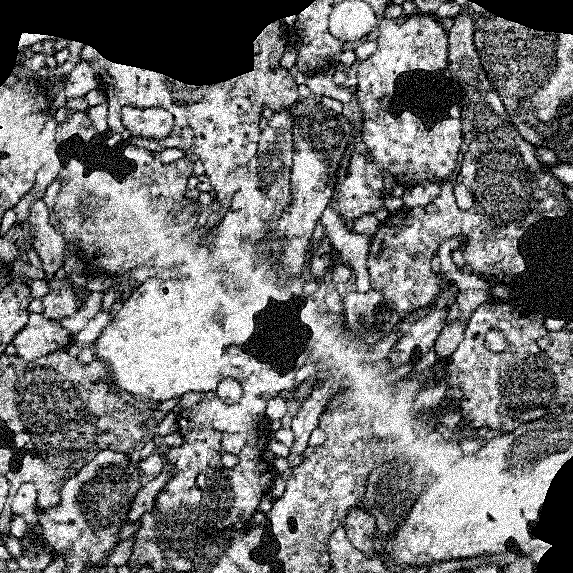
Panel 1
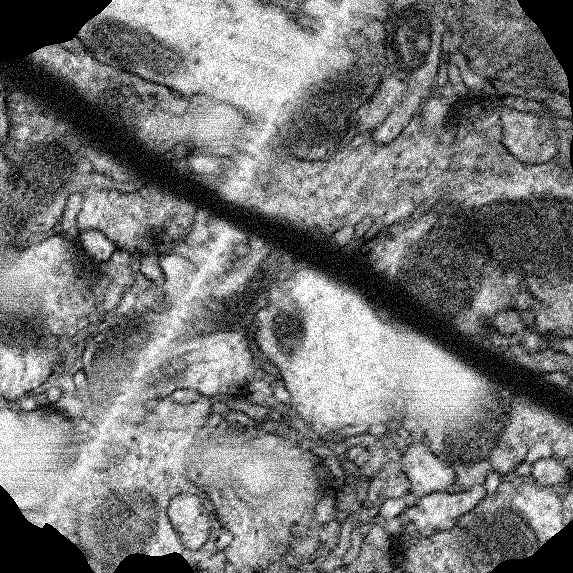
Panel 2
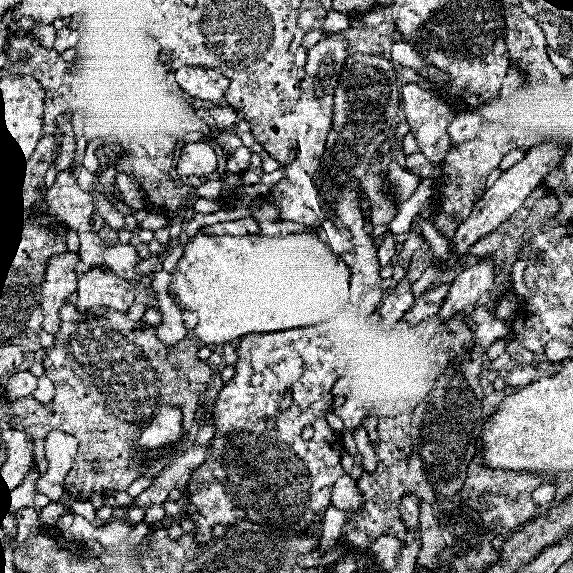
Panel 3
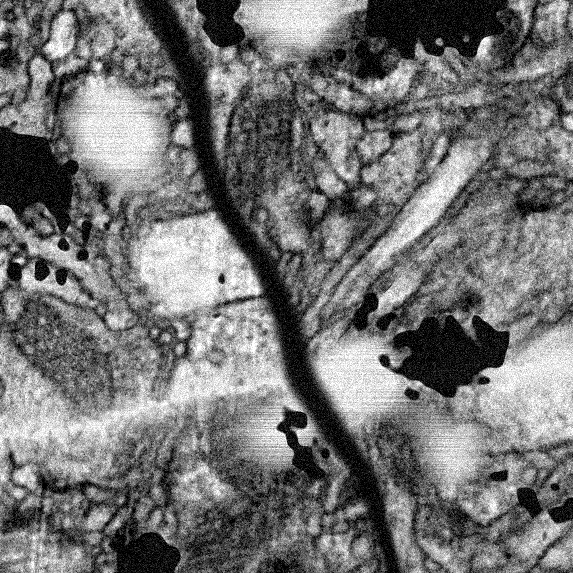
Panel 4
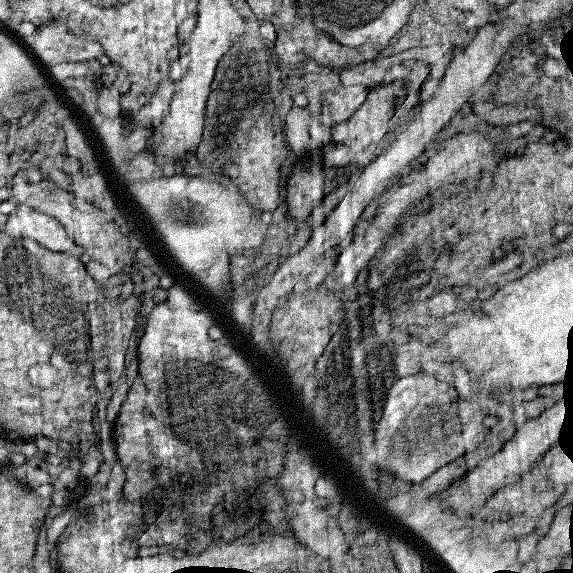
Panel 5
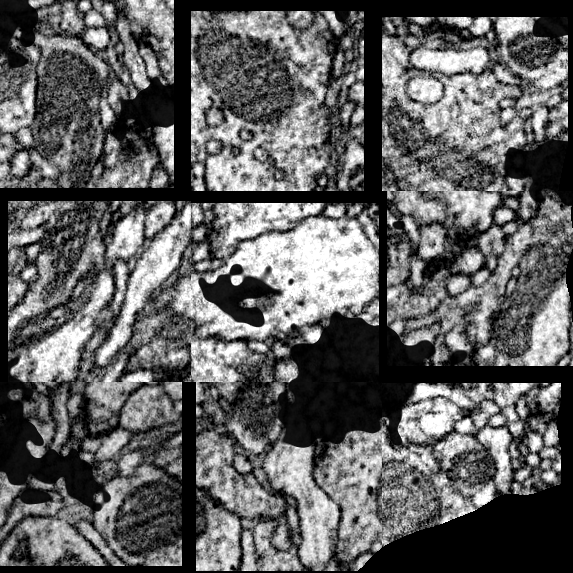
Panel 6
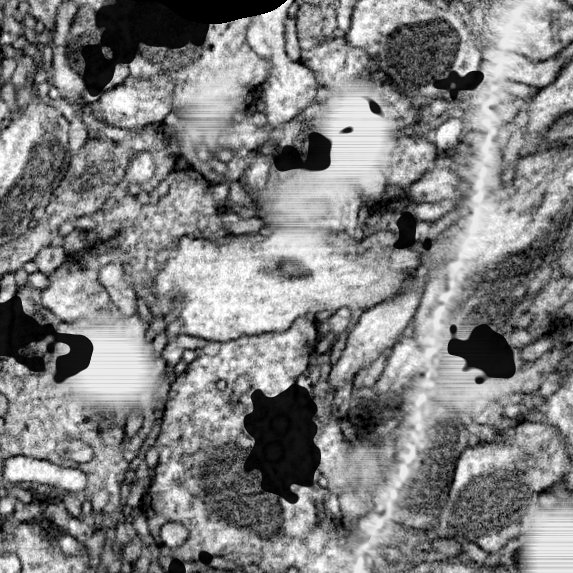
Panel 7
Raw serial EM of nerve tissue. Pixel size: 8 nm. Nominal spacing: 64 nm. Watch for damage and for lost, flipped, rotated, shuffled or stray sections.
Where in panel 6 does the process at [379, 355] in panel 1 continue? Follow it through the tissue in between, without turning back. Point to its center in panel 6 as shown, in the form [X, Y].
[156, 216]

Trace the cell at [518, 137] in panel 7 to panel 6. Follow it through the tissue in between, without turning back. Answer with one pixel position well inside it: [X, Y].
[43, 408]

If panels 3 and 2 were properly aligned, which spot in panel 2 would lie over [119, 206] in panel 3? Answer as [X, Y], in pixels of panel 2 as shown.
[342, 506]

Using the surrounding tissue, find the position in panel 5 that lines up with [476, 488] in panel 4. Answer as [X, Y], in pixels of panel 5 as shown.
[412, 443]

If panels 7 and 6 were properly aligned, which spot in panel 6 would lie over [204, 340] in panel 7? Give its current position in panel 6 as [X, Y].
[318, 215]

